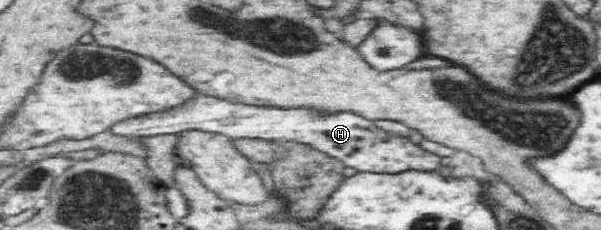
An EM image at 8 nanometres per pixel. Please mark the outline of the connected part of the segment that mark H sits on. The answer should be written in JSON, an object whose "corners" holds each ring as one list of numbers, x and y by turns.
{"corners":[[197,92,185,102,177,106,151,114,144,114,140,117,126,118,110,126,107,133,123,137,159,136,163,134,180,134,187,130,200,130,213,134,221,134,227,138,259,138,261,140,271,140,273,142,300,142,302,145,309,145,322,151,329,157,340,160,345,167,351,166,357,172,391,173,405,172,405,170,433,170,439,166,439,156,423,149,419,144,411,142,381,142,381,144,371,144,377,126,367,117,354,113,353,111,337,111,327,113,317,109,292,108,282,109,270,106,248,105,236,103,229,99,220,99,213,96,202,95]]}

